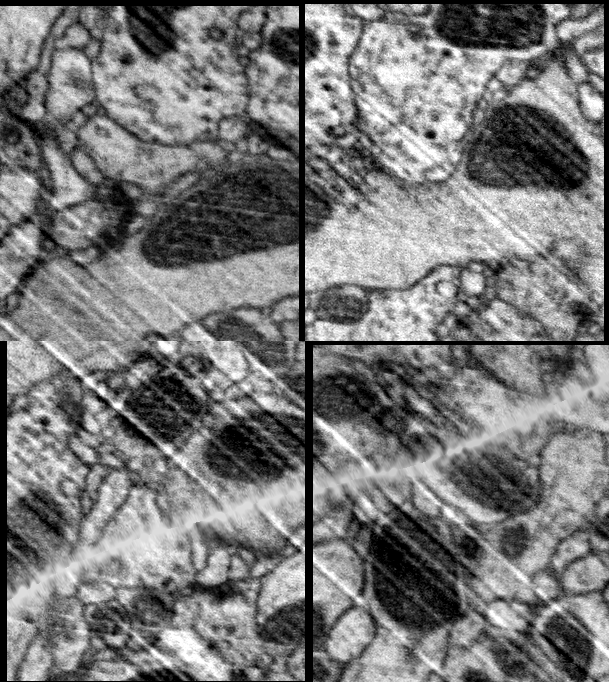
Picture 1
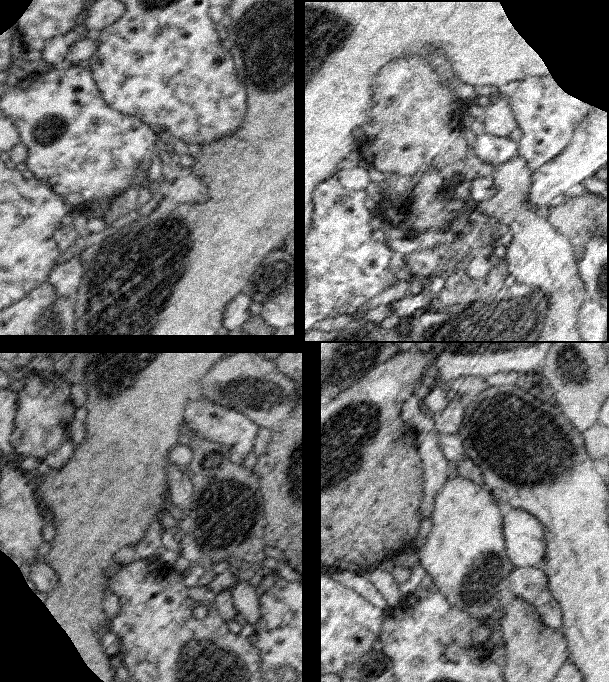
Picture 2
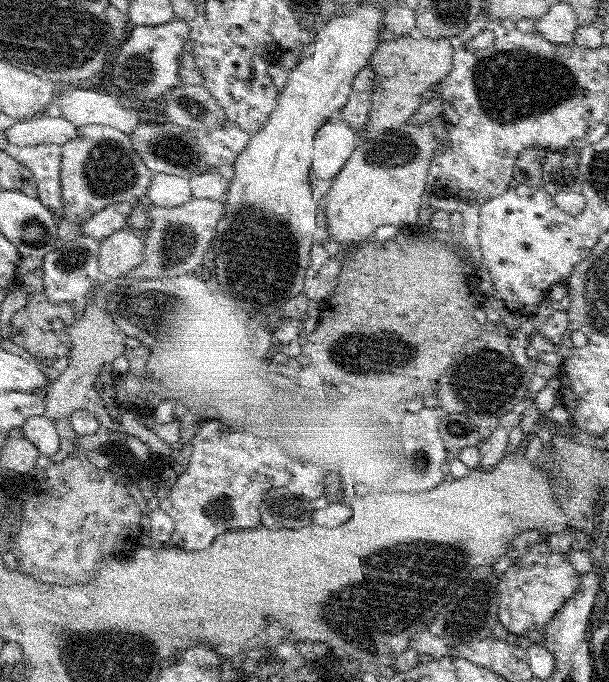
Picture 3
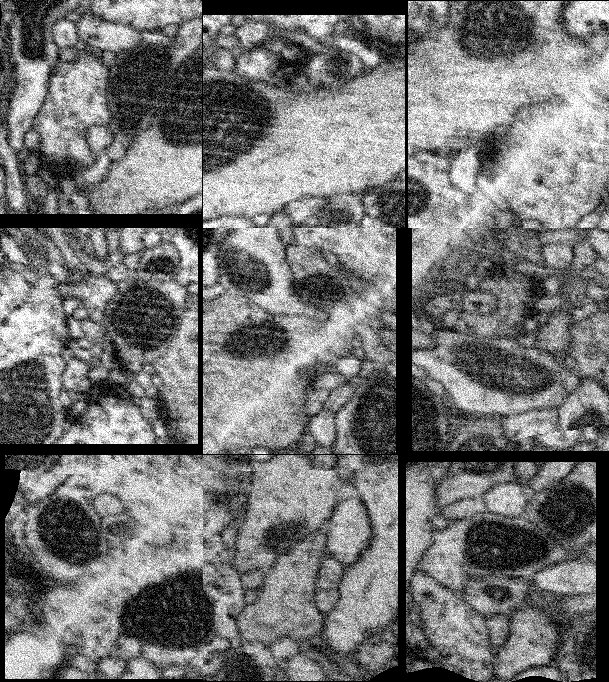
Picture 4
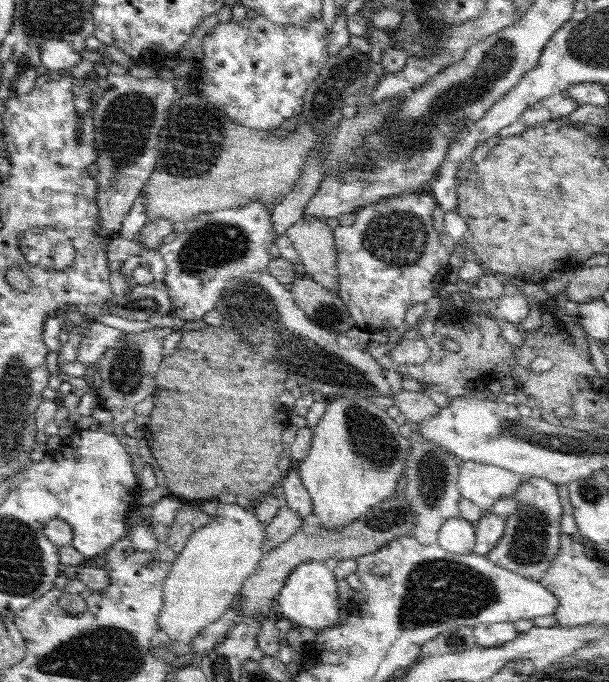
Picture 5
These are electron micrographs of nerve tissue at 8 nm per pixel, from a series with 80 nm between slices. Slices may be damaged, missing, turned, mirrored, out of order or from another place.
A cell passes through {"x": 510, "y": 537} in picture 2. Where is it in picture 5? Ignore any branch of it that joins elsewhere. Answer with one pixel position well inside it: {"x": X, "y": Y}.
{"x": 310, "y": 598}

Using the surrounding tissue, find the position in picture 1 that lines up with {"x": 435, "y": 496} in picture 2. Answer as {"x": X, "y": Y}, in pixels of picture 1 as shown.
{"x": 317, "y": 543}

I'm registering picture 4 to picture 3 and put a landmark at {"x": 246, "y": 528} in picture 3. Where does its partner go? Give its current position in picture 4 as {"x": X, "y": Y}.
{"x": 375, "y": 194}

